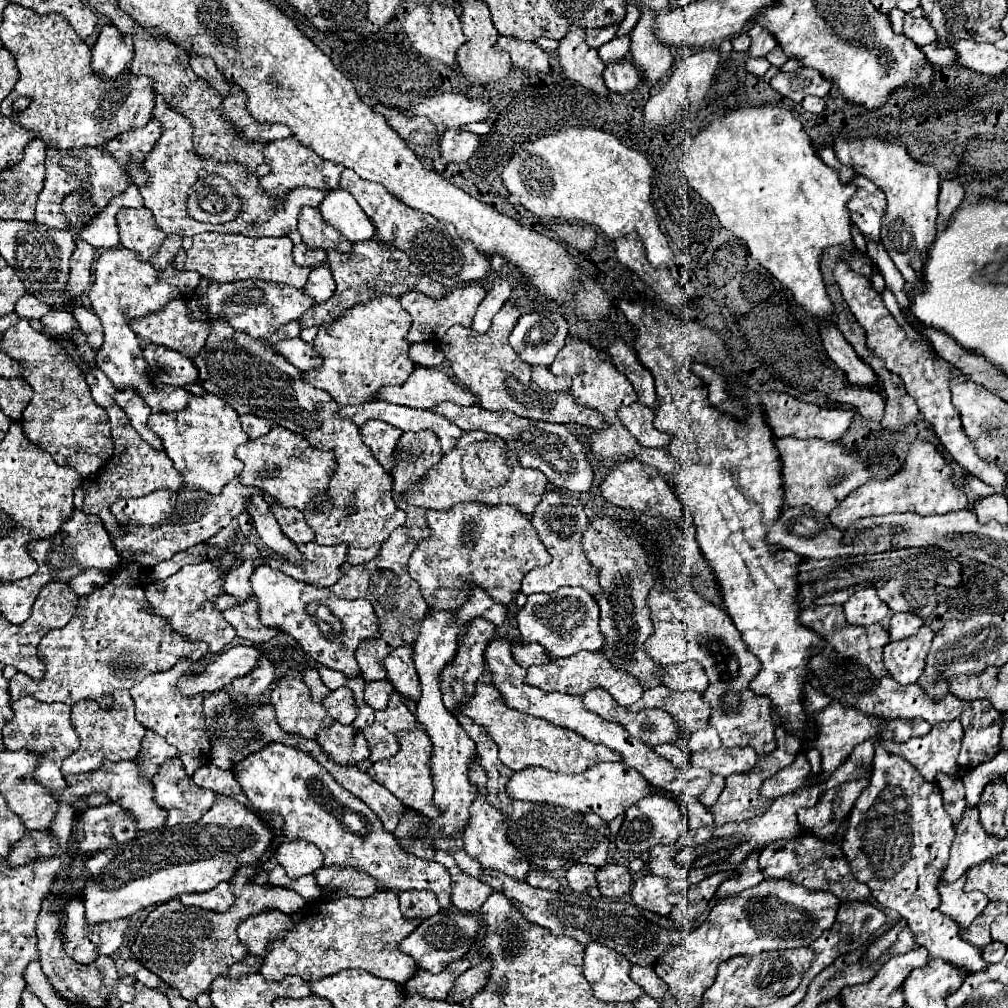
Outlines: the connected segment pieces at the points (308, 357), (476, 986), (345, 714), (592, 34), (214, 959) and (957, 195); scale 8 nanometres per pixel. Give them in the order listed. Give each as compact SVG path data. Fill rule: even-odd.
M295 337L285 341L273 341L273 347L277 353L283 353L289 363L293 363L299 371L311 371L323 365L323 359L315 353L313 345Z
M485 959L483 963L471 967L463 975L459 975L449 1001L451 1003L457 1003L457 999L465 1001L465 999L473 997L475 993L479 993L489 981L489 971L491 971L491 959Z
M339 687L331 691L331 695L323 699L323 705L333 715L333 719L343 725L351 725L353 719L357 717L357 703L349 687Z
M619 23L613 27L603 27L603 29L587 29L587 43L595 49L599 49L603 43L611 41L619 31Z
M209 763L209 765L201 767L199 771L195 771L193 781L199 787L211 789L221 795L229 795L235 801L243 803L247 809L257 813L271 827L275 839L271 841L271 845L267 847L267 851L261 855L261 859L255 865L243 863L243 867L239 867L239 871L231 877L229 883L231 883L231 891L235 895L235 903L225 913L213 913L213 911L199 909L199 907L185 907L179 899L171 899L167 903L157 905L147 915L141 929L137 931L135 941L131 945L133 959L137 959L145 969L149 969L157 977L161 977L167 985L179 989L181 995L189 1001L195 1001L197 995L207 993L213 979L217 979L219 975L227 975L229 967L247 955L247 947L237 937L237 925L241 921L245 921L251 915L259 915L259 913L265 913L271 909L283 911L285 915L293 915L295 911L303 909L303 905L305 905L305 899L299 893L295 893L293 889L283 889L283 887L267 889L267 887L255 885L257 873L261 873L263 865L271 859L271 855L277 851L279 843L283 841L283 833L281 833L283 819L277 813L265 813L265 811L259 811L253 805L249 805L247 803L249 799L243 795L243 789L239 787L239 783L231 771L223 771Z
M945 179L941 181L939 191L939 225L945 225L945 221L953 215L953 211L963 201L963 185L957 179Z

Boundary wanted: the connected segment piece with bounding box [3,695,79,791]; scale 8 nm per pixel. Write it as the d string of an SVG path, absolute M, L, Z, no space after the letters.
M31 695L21 697L17 701L11 701L13 719L3 727L3 743L7 749L29 749L35 755L41 757L39 767L35 769L35 783L41 787L47 787L47 791L63 791L67 787L63 773L61 773L61 761L79 747L79 737L75 729L71 727L71 705L63 703L41 703L33 699Z

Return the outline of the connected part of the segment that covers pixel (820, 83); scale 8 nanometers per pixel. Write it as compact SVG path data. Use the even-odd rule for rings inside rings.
M799 67L793 73L779 71L769 85L779 91L783 97L791 99L800 104L805 95L814 95L823 98L832 88L832 83L823 79L823 75L809 67Z

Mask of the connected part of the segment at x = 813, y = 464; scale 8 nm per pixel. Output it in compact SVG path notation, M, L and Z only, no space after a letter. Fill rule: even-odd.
M783 437L775 439L775 445L781 453L783 463L783 487L785 487L785 505L799 507L807 505L815 511L829 515L851 491L867 483L875 477L875 473L867 467L865 457L849 451L839 441L823 441L823 439L793 439Z

